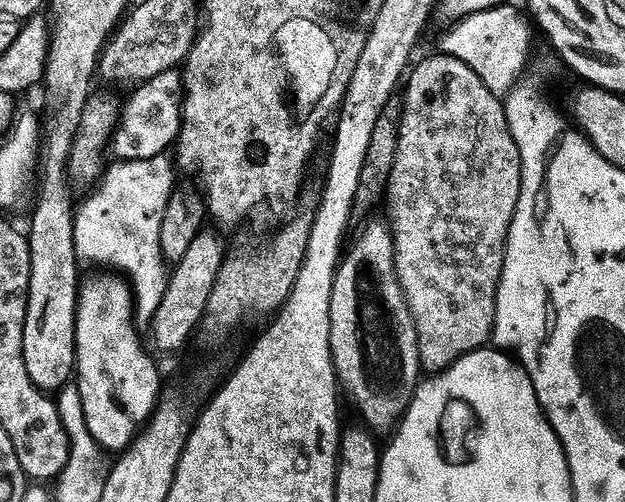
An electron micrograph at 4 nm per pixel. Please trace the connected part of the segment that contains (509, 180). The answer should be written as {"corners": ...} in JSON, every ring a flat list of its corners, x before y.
{"corners":[[435,53,431,59,426,59,418,68,415,66,413,70,409,72,408,82,404,87,404,102,402,104,402,124,398,130,398,144,396,145,396,159,392,165,392,173,390,174,390,181,386,184,386,194,384,196,384,207,386,203,386,211,390,214,388,218,388,226,390,232,394,235,394,264,396,265,396,273,398,274,398,280,400,285,404,289,404,297,408,301,408,309,412,313,412,321,416,325,416,337,418,338,418,348,420,349,420,357,422,358,421,366,427,367,427,372,437,373,445,371,447,367,455,363,460,357,472,353,473,351,481,351,491,342,494,334,494,317,496,315,496,297,498,296,498,285,500,283,500,277,502,276,502,270,504,269,504,257,506,256,506,242,508,241,508,233,510,232,510,226,512,225,512,217,516,213,516,205,520,201,520,189,522,188,522,154,520,149,516,145,516,137,512,137,512,129,508,125,508,117,506,116,506,104,499,96,492,93,492,89,488,89,488,85,484,85,484,81,480,81,480,77,472,70,468,65,464,65,464,61,460,61,456,57,451,55,443,55,441,53]]}

